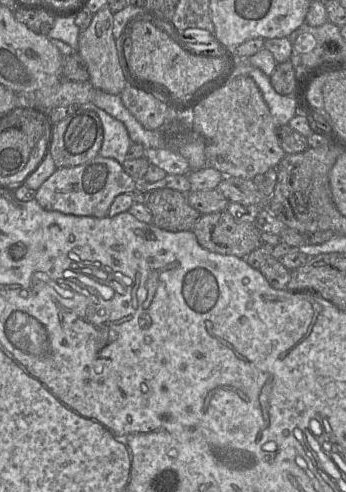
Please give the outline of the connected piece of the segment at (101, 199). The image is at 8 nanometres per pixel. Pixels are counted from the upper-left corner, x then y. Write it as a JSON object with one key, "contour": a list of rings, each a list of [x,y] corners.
{"contour":[[[98,155],[81,165],[56,169],[36,190],[35,200],[47,211],[103,218],[107,216],[115,197],[136,189],[137,181],[124,171],[121,163]]]}

